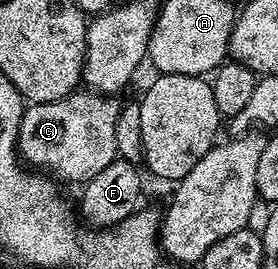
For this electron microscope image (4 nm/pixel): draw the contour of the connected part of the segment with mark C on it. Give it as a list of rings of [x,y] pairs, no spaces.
[[[76,92],[52,102],[36,102],[24,109],[17,153],[28,167],[42,168],[64,183],[86,184],[115,161],[120,99],[98,92],[83,93]]]

